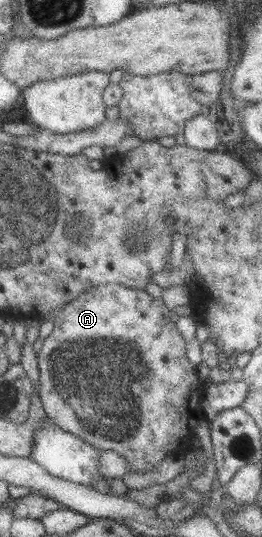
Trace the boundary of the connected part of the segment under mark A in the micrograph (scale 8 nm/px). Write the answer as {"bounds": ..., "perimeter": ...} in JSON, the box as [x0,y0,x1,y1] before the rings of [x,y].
{"bounds":[37,283,208,473],"perimeter":[[[118,283],[93,285],[88,290],[79,293],[75,299],[68,301],[55,316],[53,330],[43,338],[42,346],[37,355],[37,369],[39,370],[39,395],[45,416],[50,417],[56,426],[75,434],[82,440],[89,442],[101,451],[116,451],[122,460],[126,460],[130,473],[144,473],[154,468],[166,456],[183,455],[188,449],[190,440],[194,437],[195,429],[201,420],[208,421],[201,402],[206,382],[196,375],[196,366],[186,359],[184,350],[186,341],[178,333],[174,323],[170,322],[170,311],[167,310],[161,297],[150,296],[144,289],[133,289]]]}

